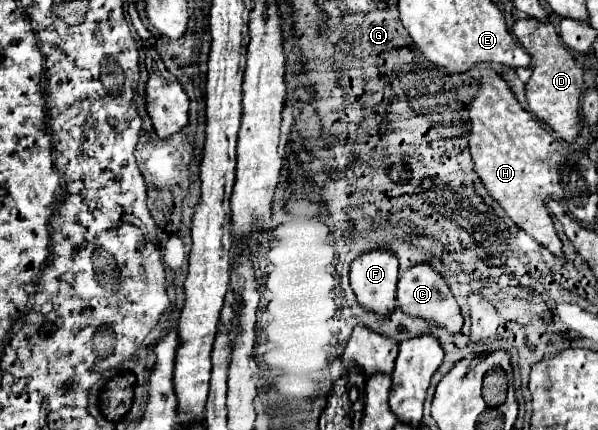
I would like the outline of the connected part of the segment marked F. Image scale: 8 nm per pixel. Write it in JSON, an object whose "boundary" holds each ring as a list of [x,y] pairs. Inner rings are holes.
{"boundary":[[[390,248],[366,250],[350,264],[350,284],[358,302],[376,314],[390,314],[396,304],[398,258]]]}

